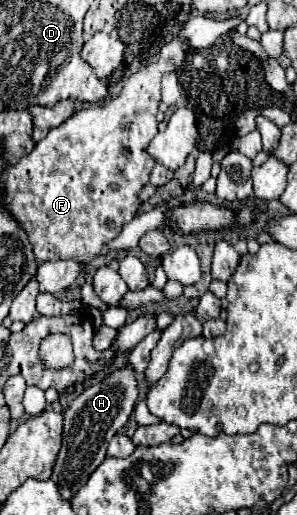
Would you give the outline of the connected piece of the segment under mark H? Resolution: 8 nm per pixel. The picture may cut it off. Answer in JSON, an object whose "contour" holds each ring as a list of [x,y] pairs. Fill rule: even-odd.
{"contour":[[[130,367],[112,369],[106,377],[86,385],[86,389],[72,399],[72,403],[64,411],[62,449],[58,453],[58,461],[50,477],[52,481],[56,481],[60,493],[66,499],[72,499],[72,495],[82,485],[86,485],[90,473],[104,461],[110,439],[116,435],[116,431],[120,431],[126,425],[130,413],[134,411],[136,399],[136,377],[130,371]]]}

